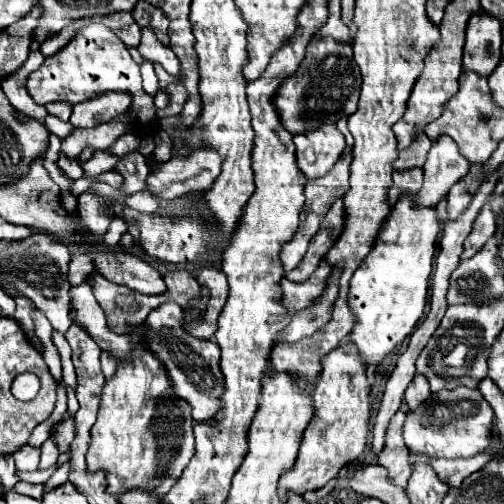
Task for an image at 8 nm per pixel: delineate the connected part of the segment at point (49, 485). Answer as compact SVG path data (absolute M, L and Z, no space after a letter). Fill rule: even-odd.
M65 462L61 468L57 468L55 474L45 482L45 492L53 490L53 488L57 488L61 484L65 484L67 482L67 476L69 476L69 462Z

